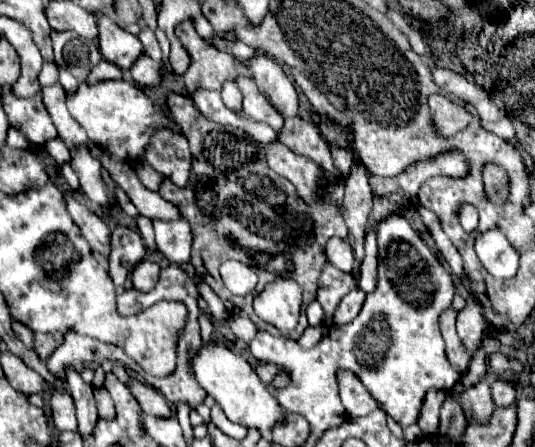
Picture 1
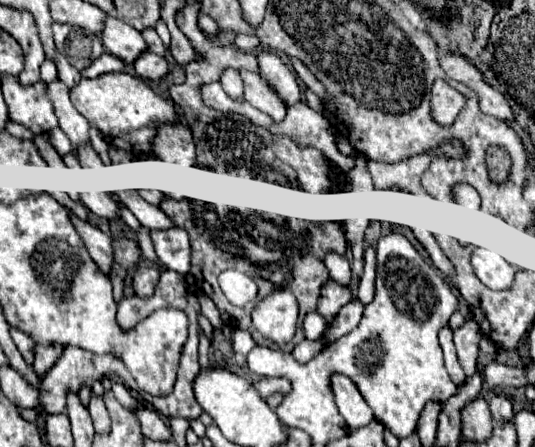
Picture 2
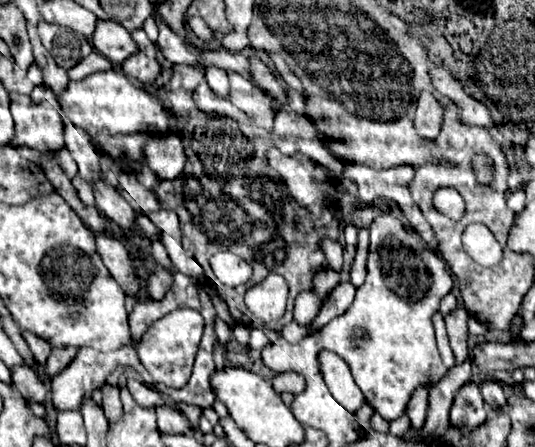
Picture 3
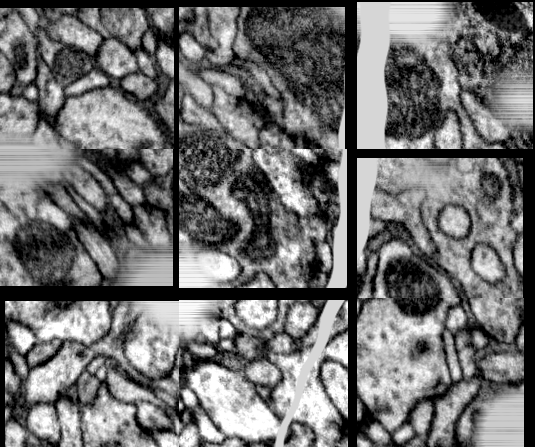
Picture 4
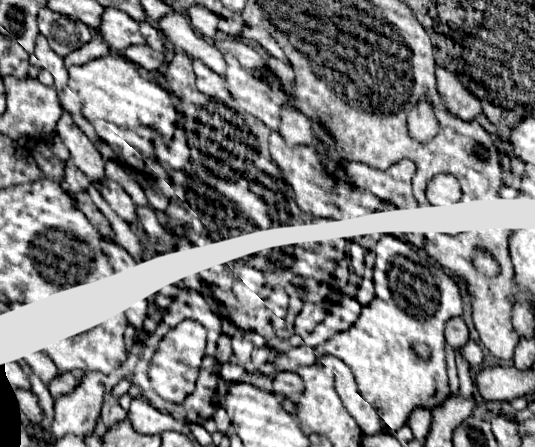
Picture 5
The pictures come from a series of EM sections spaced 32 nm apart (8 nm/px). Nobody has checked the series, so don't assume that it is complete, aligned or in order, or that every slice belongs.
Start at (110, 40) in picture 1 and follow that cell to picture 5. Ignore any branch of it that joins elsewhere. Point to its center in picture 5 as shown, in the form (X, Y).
(119, 31)

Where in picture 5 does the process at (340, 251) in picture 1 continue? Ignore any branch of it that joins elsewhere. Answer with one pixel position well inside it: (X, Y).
(341, 279)

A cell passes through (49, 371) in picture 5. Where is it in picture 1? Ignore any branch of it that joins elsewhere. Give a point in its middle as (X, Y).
(27, 335)

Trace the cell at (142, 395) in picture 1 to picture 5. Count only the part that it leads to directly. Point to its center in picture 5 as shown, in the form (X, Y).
(176, 446)

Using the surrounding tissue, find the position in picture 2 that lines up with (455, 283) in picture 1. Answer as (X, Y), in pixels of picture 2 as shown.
(453, 295)

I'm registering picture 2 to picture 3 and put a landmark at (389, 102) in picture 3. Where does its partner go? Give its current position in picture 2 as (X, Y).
(403, 95)

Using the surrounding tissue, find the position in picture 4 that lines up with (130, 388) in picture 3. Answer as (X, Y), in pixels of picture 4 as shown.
(108, 379)

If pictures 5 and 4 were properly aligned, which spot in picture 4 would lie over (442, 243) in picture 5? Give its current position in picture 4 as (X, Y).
(444, 247)

